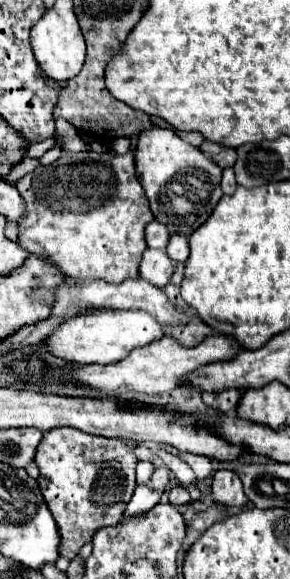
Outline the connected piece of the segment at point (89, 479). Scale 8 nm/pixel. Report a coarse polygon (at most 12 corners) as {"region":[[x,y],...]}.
{"region":[[44,434],[40,492],[74,560],[136,488],[120,438]]}

